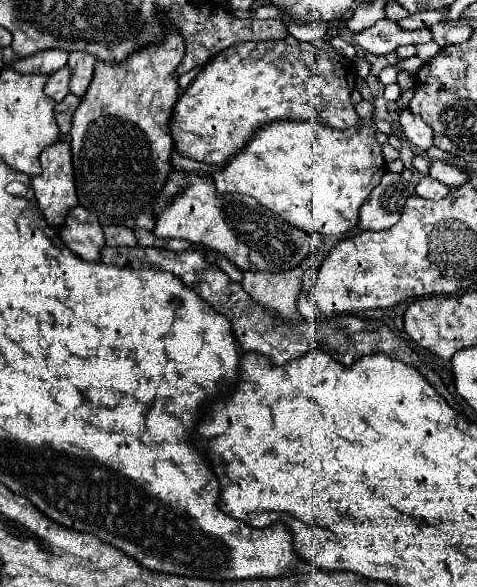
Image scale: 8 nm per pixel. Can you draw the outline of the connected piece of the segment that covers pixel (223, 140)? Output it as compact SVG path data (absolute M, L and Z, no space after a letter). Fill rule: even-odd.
M288 35L286 39L238 43L214 57L202 67L198 77L182 91L172 109L172 137L174 147L182 157L190 157L208 165L224 165L234 153L238 153L252 137L252 133L274 119L314 119L326 127L348 129L354 127L360 117L354 111L350 93L356 87L354 61L338 55L328 41L318 39L314 43L302 43Z

